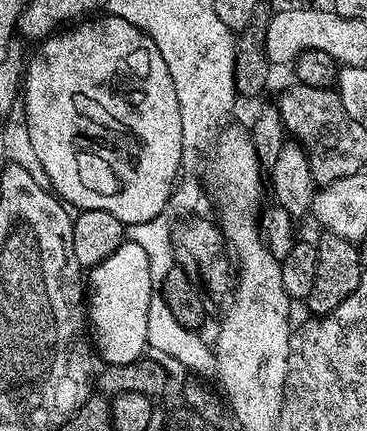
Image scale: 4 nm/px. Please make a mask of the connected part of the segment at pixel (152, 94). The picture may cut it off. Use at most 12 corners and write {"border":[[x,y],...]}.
{"border":[[113,16],[24,66],[49,189],[131,227],[167,209],[180,100]]}

